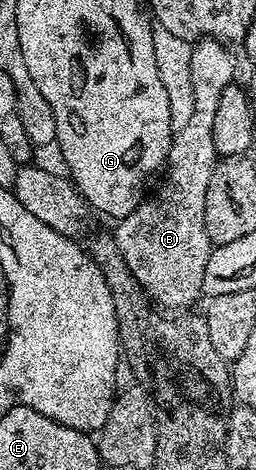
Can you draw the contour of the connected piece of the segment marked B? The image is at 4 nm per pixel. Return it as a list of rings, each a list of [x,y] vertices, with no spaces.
[[[203,38],[192,47],[192,98],[196,98],[196,106],[192,106],[192,118],[183,128],[177,129],[173,133],[172,139],[170,141],[170,153],[166,156],[166,163],[164,165],[164,173],[166,172],[166,181],[158,188],[158,193],[155,196],[147,195],[143,199],[142,203],[136,206],[136,210],[132,210],[132,214],[121,217],[117,221],[118,229],[112,232],[112,237],[114,244],[119,247],[119,252],[122,255],[122,260],[127,263],[128,270],[131,272],[135,285],[139,289],[142,288],[155,300],[158,305],[166,310],[186,310],[191,306],[189,304],[194,304],[198,300],[198,295],[203,295],[204,289],[202,287],[202,279],[204,278],[204,270],[208,266],[208,258],[210,257],[212,251],[212,245],[210,239],[208,238],[208,230],[204,230],[204,198],[208,194],[208,181],[212,179],[212,170],[215,164],[218,163],[220,157],[216,146],[212,146],[212,126],[214,125],[216,119],[216,106],[220,106],[220,94],[224,94],[224,90],[230,84],[235,83],[236,76],[234,76],[234,56],[230,52],[231,49],[227,47],[223,41],[211,40],[209,38]]]

